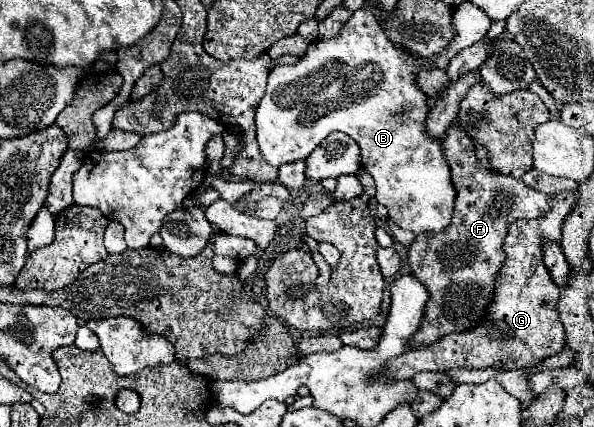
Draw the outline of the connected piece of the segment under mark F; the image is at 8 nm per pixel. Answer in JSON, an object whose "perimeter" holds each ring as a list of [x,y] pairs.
{"perimeter":[[[450,126],[442,146],[458,192],[456,208],[450,230],[432,234],[430,238],[416,238],[408,250],[412,274],[418,276],[430,292],[422,326],[414,334],[410,348],[420,348],[450,332],[462,332],[476,326],[492,298],[494,276],[504,264],[502,242],[508,224],[518,218],[542,218],[544,210],[548,212],[552,206],[550,194],[530,190],[522,180],[482,170],[478,158],[474,158],[472,142],[464,132]]]}

